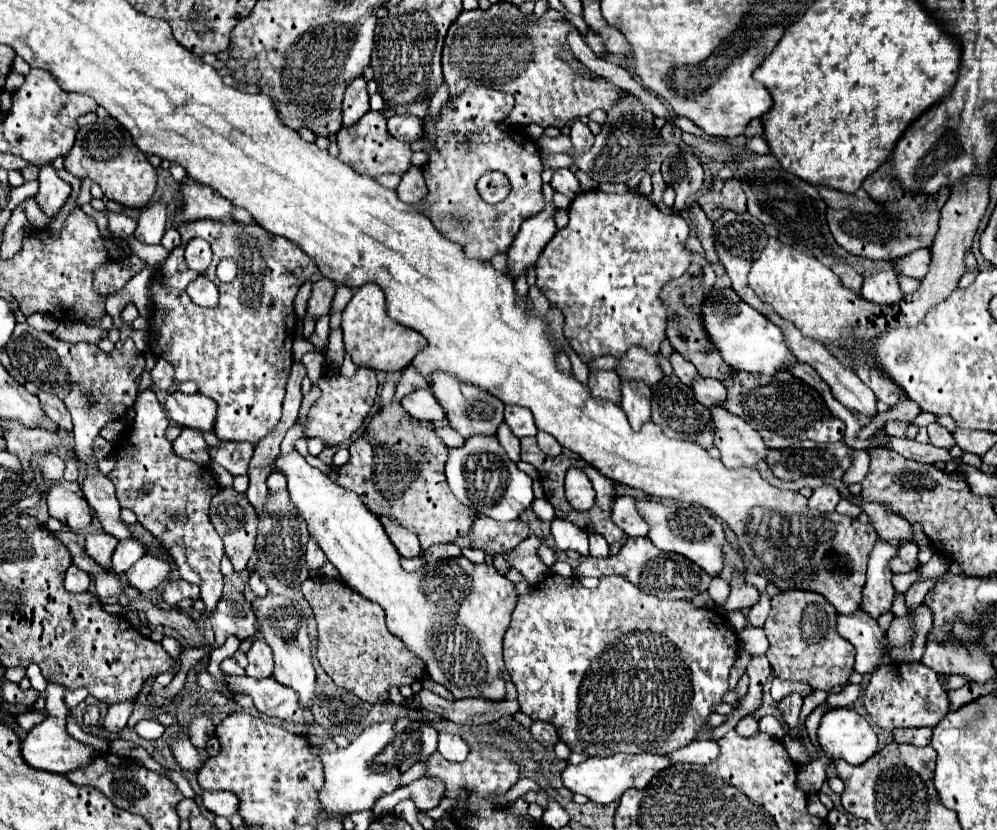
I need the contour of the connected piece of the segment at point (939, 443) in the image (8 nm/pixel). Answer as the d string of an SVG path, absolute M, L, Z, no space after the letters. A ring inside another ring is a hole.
M938 423L928 425L928 435L930 435L930 443L932 443L934 447L946 447L946 449L950 449L950 447L956 445L952 433L946 431L946 429L944 429L942 425L938 425Z

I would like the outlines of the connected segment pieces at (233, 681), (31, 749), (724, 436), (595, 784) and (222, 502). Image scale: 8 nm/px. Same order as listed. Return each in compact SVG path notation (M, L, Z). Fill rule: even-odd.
M226 677L232 691L248 693L254 699L254 707L260 715L274 717L288 723L314 725L310 709L302 709L296 691L280 685L276 679L252 679L252 677Z
M48 683L44 695L46 695L48 717L42 723L38 723L36 727L32 727L28 737L22 741L22 757L34 769L42 769L42 771L50 771L50 773L60 773L60 775L66 775L66 773L76 771L76 769L84 769L84 765L90 765L98 757L98 753L94 751L94 747L84 745L84 743L80 743L80 741L76 741L76 739L72 739L68 735L68 731L66 731L64 687L60 687L56 683Z
M710 407L710 415L714 427L714 447L720 451L720 461L728 469L758 469L758 463L764 461L768 453L760 433L744 419L730 415L724 407Z
M616 753L616 755L610 755L610 757L590 757L588 761L584 761L580 765L568 765L562 771L562 783L572 793L582 793L592 801L606 805L606 803L618 801L622 797L622 793L630 787L644 789L648 785L648 781L658 771L666 769L668 765L670 765L668 757L660 757L660 755L652 755L652 753L642 753L642 755Z
M232 487L220 489L212 497L212 503L210 503L210 521L216 533L224 541L224 549L226 549L228 559L234 565L234 571L244 571L248 559L254 553L254 541L256 541L256 529L258 529L256 511L252 509L252 505L248 505L248 499L244 497L244 493L236 493Z

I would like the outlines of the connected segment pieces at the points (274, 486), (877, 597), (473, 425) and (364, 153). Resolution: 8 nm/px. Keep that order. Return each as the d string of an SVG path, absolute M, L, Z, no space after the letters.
M272 471L272 475L268 477L268 489L270 491L278 491L278 489L286 489L286 477L280 471Z
M878 539L868 561L866 571L866 585L864 585L864 601L860 609L868 613L872 619L888 613L894 601L894 587L890 583L892 571L888 569L888 561L896 557L896 547L884 539Z
M434 373L430 391L442 405L450 427L456 429L462 437L470 437L476 433L494 435L498 425L504 421L504 403L498 397L492 397L490 393L484 393L482 389L476 389L474 385L468 385L448 373Z
M368 111L366 115L360 117L356 125L342 127L338 131L338 147L340 147L340 159L348 165L352 165L356 171L368 177L378 177L382 173L398 173L402 175L412 163L412 149L410 143L394 139L386 131L386 115L382 111Z

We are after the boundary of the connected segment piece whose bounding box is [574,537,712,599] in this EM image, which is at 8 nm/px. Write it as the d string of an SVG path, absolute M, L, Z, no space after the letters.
M628 537L628 541L622 545L618 555L612 555L608 559L594 559L586 557L580 565L576 565L574 575L580 577L602 577L602 575L620 575L626 577L630 583L634 583L640 591L660 597L660 599L692 599L698 593L704 593L712 581L704 569L694 565L690 559L678 555L678 553L666 553L660 551L648 537Z

